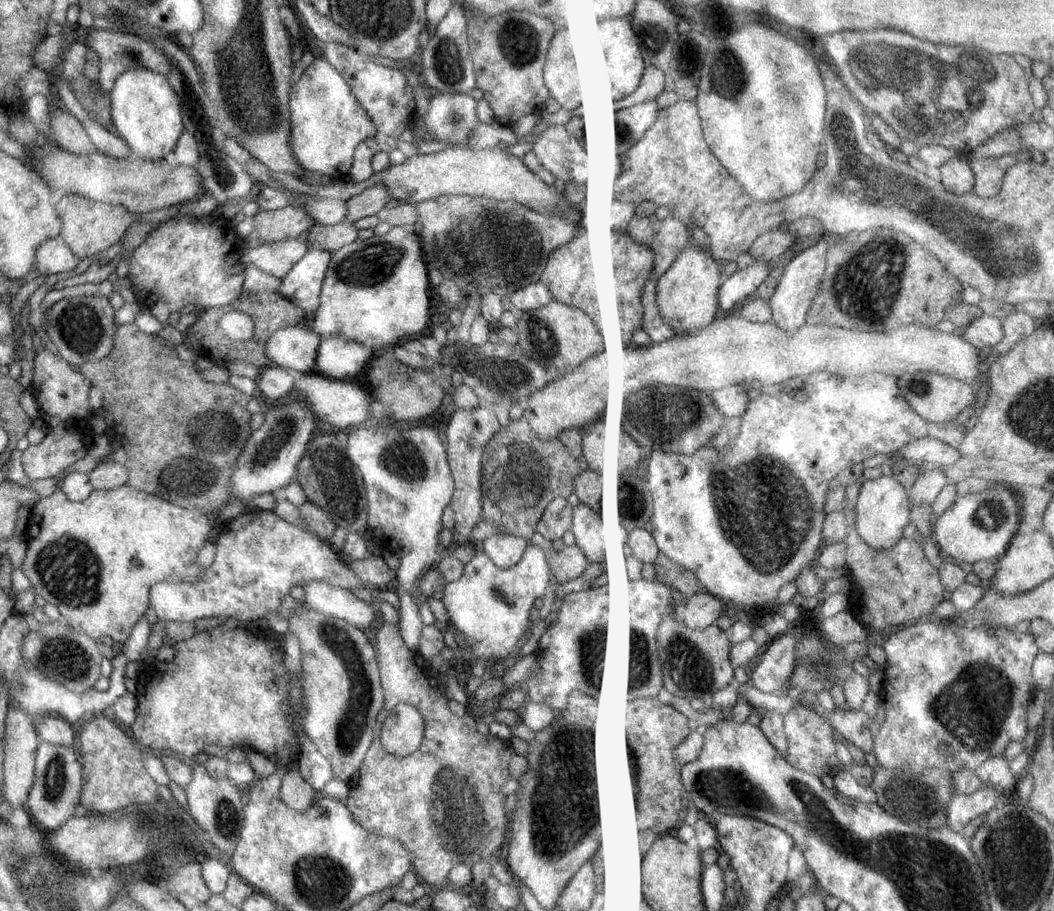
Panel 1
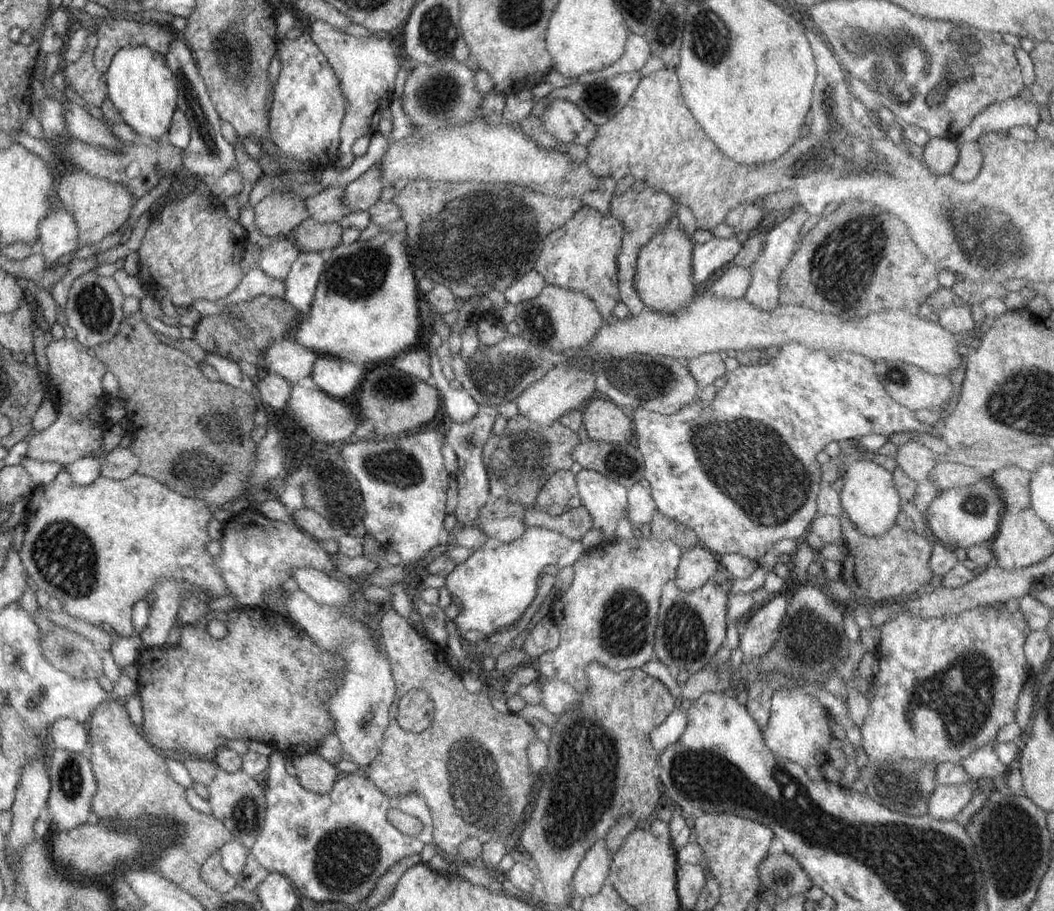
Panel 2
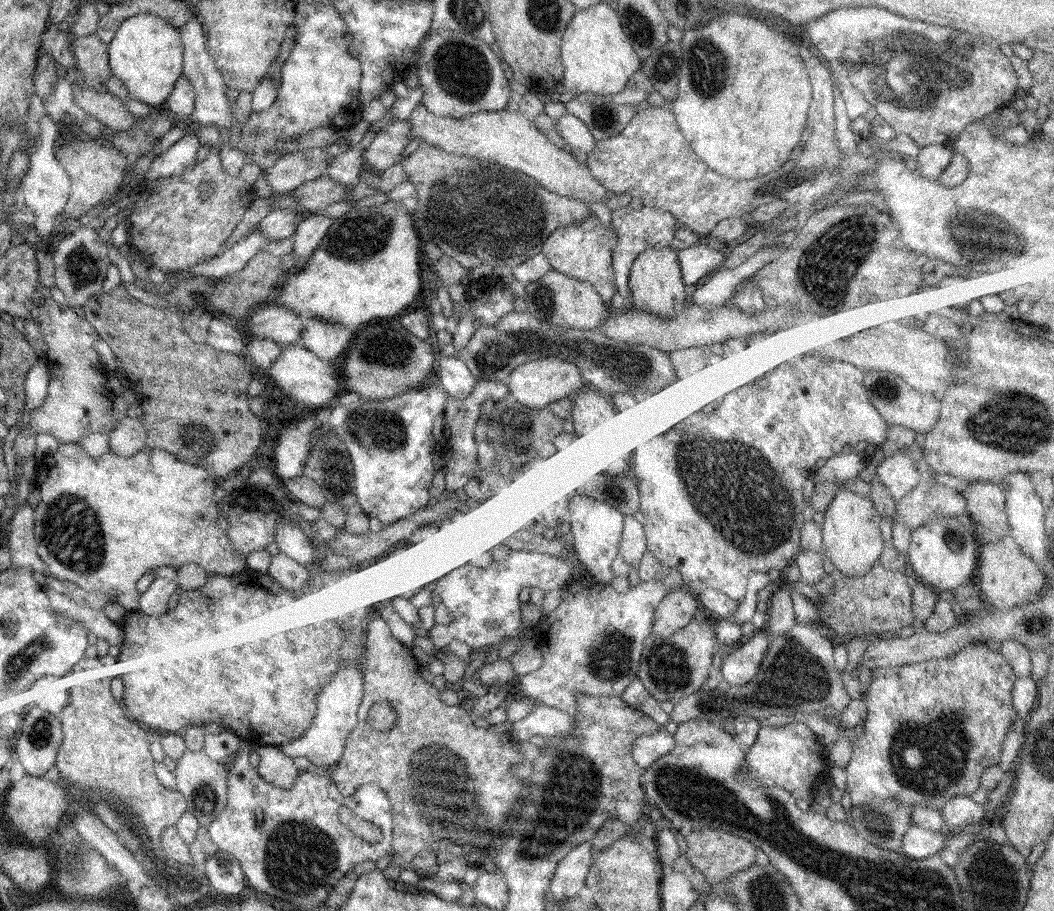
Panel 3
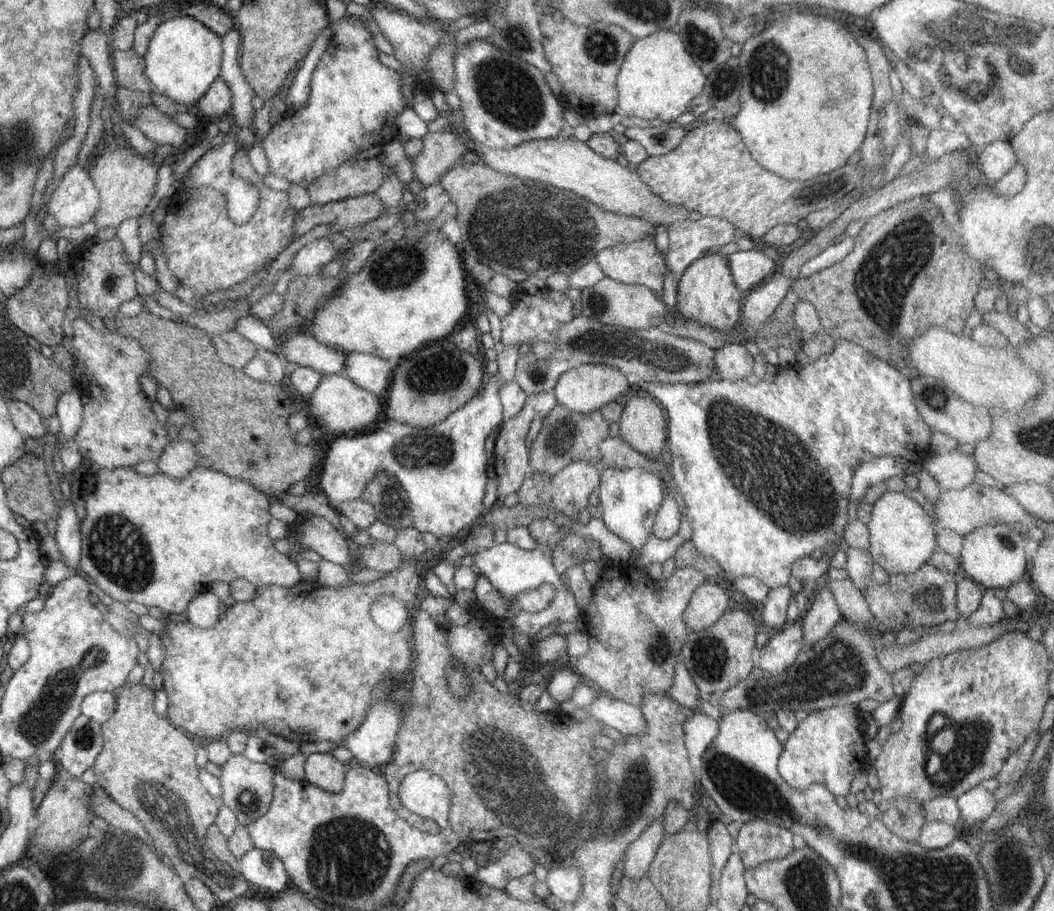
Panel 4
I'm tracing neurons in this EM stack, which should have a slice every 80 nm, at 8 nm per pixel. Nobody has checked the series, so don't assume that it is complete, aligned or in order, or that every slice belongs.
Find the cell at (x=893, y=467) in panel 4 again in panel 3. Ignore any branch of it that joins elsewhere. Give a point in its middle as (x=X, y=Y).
(x=842, y=468)

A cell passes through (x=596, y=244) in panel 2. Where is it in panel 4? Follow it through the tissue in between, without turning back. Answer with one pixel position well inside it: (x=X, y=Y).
(x=635, y=263)

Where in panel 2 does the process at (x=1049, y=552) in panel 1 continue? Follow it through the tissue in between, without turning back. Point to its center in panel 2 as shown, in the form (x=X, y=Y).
(x=1023, y=540)

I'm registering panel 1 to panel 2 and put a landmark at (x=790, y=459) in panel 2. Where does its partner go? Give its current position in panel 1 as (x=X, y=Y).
(x=801, y=492)

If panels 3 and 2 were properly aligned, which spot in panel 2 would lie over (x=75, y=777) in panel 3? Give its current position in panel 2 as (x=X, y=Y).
(x=113, y=823)

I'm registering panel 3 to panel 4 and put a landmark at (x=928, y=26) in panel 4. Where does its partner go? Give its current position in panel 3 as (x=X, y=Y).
(x=865, y=37)

